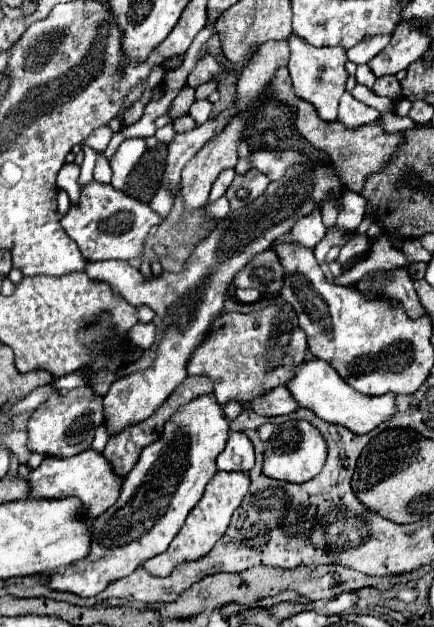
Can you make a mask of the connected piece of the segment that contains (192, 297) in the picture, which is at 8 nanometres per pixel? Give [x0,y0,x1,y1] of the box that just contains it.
[85,161,343,435]

